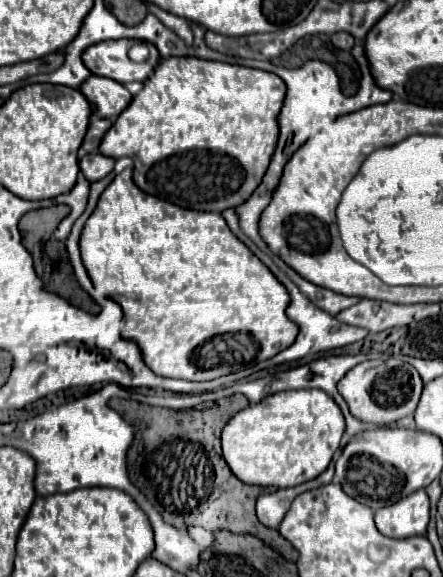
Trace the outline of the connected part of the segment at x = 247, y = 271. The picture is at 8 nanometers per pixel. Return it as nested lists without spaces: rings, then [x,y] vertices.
[[[132,168],[122,170],[120,174],[116,174],[116,178],[112,180],[112,184],[100,194],[98,206],[92,212],[92,216],[86,220],[82,234],[80,234],[80,254],[82,254],[82,262],[84,268],[88,272],[88,276],[92,278],[92,284],[96,290],[104,292],[110,300],[114,300],[116,304],[120,304],[122,312],[124,312],[124,332],[120,332],[120,336],[124,340],[132,340],[142,354],[144,364],[158,376],[166,376],[166,378],[182,378],[182,380],[212,380],[230,372],[236,372],[240,366],[250,366],[256,364],[258,360],[268,360],[272,356],[276,356],[278,352],[282,352],[284,348],[288,348],[296,334],[298,334],[298,326],[286,316],[286,306],[288,306],[288,294],[286,288],[276,280],[276,276],[228,230],[224,218],[220,214],[210,214],[210,212],[196,212],[196,210],[186,210],[186,208],[178,208],[172,202],[164,202],[160,198],[142,194],[142,190],[138,190],[138,186],[134,186],[132,182]]]

